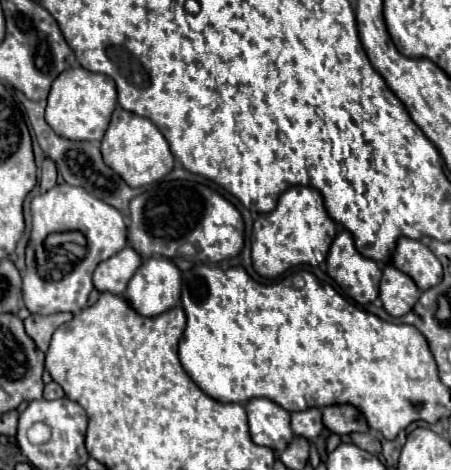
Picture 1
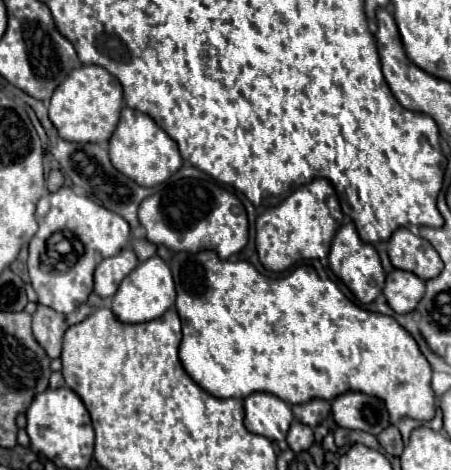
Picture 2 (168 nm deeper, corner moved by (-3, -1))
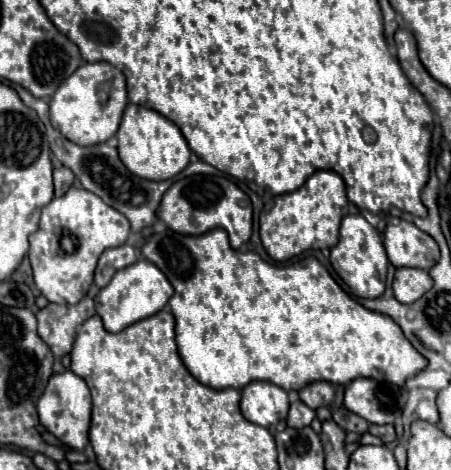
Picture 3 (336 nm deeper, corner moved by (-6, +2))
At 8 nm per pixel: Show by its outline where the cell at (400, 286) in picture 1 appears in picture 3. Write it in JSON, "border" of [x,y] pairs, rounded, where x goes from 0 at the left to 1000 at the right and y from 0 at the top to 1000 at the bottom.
{"border":[[[882,570],[869,617],[874,634],[891,647],[918,647],[958,613],[958,591],[945,574],[931,570]]]}

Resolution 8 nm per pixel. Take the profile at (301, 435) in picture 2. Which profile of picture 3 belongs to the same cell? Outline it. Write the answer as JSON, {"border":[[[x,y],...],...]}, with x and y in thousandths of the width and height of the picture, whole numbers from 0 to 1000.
{"border":[[[652,855],[643,864],[643,881],[639,881],[639,906],[643,911],[674,911],[687,906],[687,898],[701,889],[696,872],[687,872],[674,855]]]}

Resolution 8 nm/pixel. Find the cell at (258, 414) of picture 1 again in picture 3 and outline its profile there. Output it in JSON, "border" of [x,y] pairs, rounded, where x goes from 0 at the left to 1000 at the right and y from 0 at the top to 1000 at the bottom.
{"border":[[[554,813],[537,826],[532,872],[545,894],[572,906],[612,906],[639,889],[639,838],[599,813]]]}

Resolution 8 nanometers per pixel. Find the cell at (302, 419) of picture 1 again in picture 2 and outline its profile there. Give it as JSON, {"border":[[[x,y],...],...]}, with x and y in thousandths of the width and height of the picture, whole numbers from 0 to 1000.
{"border":[[[690,849],[681,857],[650,862],[650,883],[654,891],[667,891],[667,900],[685,900],[690,909],[707,904],[734,874],[729,853],[721,849]]]}

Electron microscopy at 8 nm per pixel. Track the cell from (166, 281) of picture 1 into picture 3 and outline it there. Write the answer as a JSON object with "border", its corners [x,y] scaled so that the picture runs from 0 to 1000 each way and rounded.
{"border":[[[310,549],[302,562],[262,574],[248,600],[222,617],[208,643],[213,643],[213,664],[231,685],[231,698],[239,706],[266,706],[279,694],[355,664],[373,647],[381,626],[386,613],[373,600],[373,591],[355,579],[355,570],[346,570],[346,562],[337,562],[333,553]]]}

